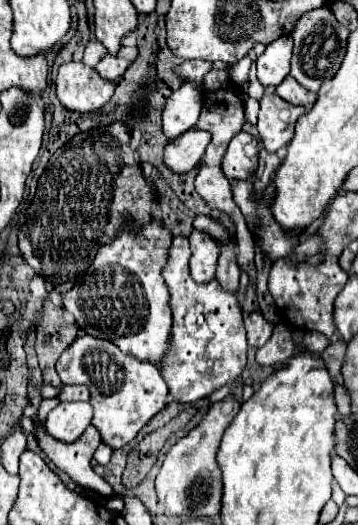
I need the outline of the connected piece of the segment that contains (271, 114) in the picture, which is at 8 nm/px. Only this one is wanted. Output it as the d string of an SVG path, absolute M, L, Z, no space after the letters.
M265 94L261 98L257 130L269 152L277 152L289 144L289 138L293 138L293 126L301 114L305 114L305 106L291 106L277 94Z

